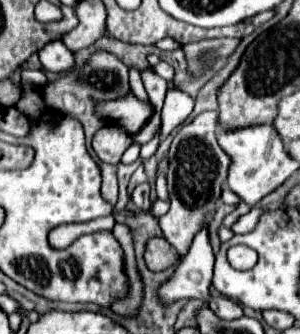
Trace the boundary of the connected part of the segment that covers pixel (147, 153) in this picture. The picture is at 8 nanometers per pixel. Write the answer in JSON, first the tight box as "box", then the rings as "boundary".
{"box":[140,130,161,160],"boundary":[[[161,130],[153,137],[152,140],[141,146],[140,159],[145,160],[151,157],[157,150],[159,145],[159,136]]]}

